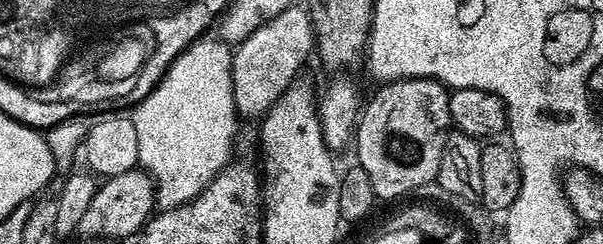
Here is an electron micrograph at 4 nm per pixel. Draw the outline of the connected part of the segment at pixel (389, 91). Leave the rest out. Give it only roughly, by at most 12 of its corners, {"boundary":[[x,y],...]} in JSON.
{"boundary":[[378,86],[353,133],[376,198],[436,180],[451,93]]}

